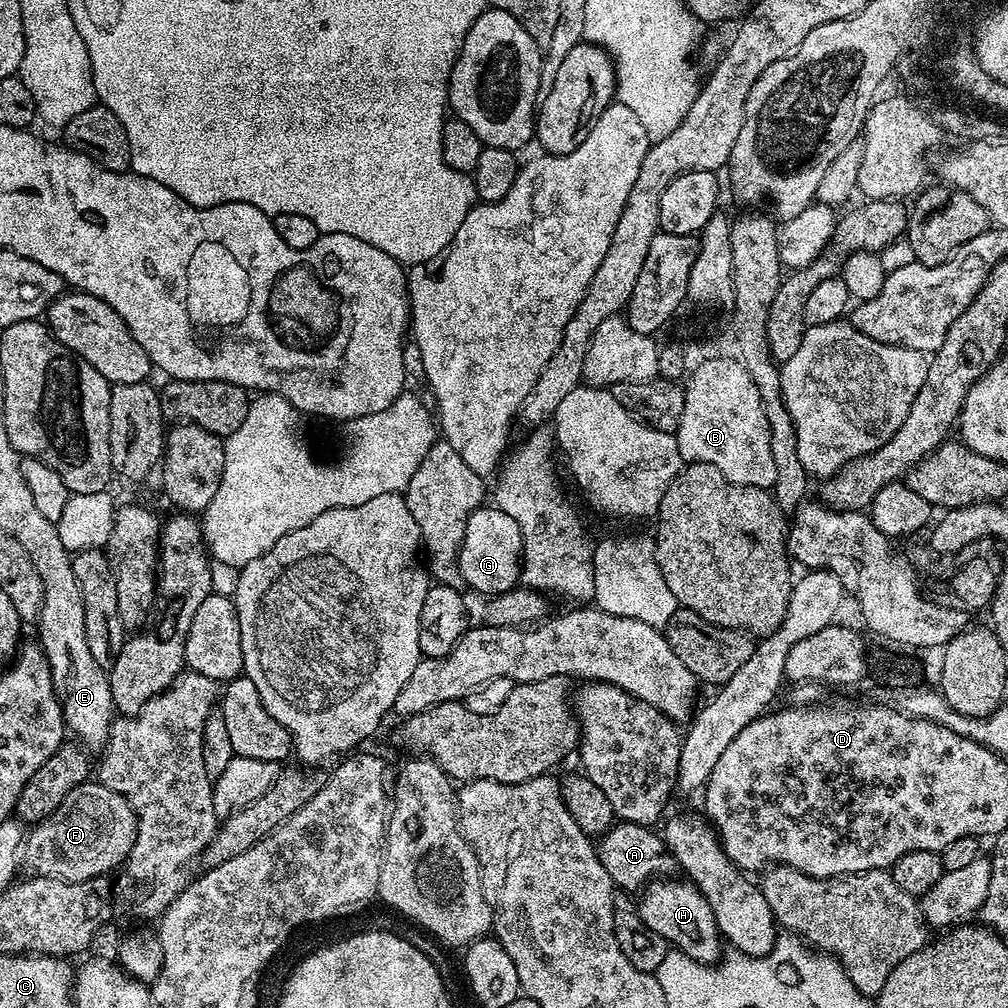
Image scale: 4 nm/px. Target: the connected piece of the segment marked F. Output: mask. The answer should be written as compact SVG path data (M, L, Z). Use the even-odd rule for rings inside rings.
M85 782L74 786L74 790L70 790L70 794L62 798L62 806L58 806L54 814L41 820L27 833L23 863L27 867L29 864L31 871L37 876L54 876L58 880L70 882L92 880L96 876L108 874L111 868L119 869L127 860L135 837L136 815L127 798L110 790L105 784Z

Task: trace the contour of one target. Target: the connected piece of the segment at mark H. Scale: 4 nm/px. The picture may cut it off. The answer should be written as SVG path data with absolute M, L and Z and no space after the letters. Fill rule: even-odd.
M657 878L644 885L638 896L642 922L646 922L650 930L662 934L662 938L666 938L675 951L703 964L715 965L722 956L722 937L709 902L687 879L672 879L676 878Z

